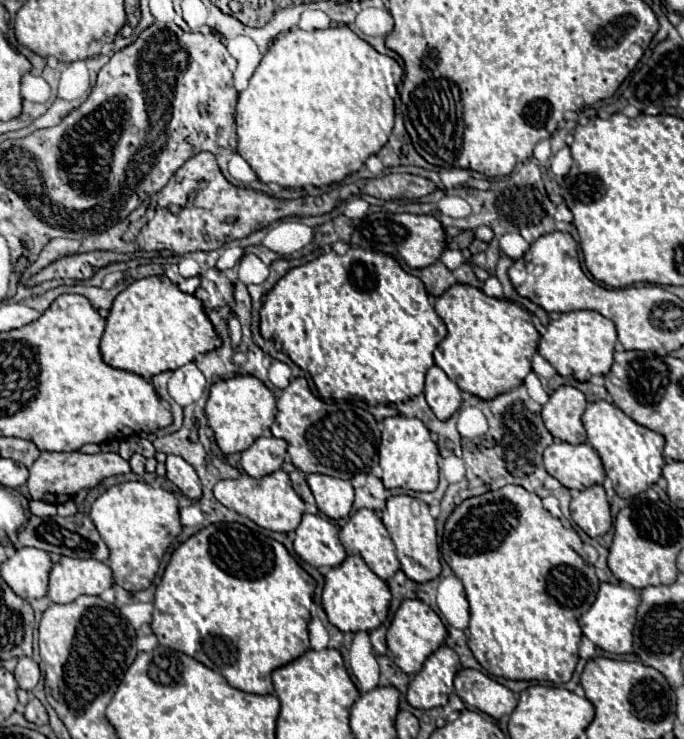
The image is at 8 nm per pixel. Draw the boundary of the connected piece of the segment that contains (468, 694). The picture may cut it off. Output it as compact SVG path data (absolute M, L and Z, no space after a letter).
M460 668L454 676L454 690L462 702L486 712L496 720L516 708L516 696L480 670Z

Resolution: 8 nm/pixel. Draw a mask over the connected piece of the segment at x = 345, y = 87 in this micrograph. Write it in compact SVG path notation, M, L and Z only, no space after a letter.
M332 26L326 30L300 30L300 28L292 28L288 30L282 38L274 40L268 48L268 52L264 54L262 62L258 64L256 72L252 74L248 88L240 92L238 96L238 104L236 104L236 136L238 136L238 146L236 152L252 166L252 170L258 174L258 178L264 184L278 184L282 188L294 188L294 186L326 186L332 182L340 182L344 180L350 172L356 172L364 166L366 158L372 154L378 154L380 148L388 142L388 136L392 132L395 120L394 99L398 95L397 85L402 81L403 69L400 64L384 54L378 54L368 42L364 42L362 38L358 38L348 26Z

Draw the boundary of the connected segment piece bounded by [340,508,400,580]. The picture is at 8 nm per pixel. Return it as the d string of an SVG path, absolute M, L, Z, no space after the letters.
M356 510L340 528L340 542L348 554L360 554L382 580L390 580L400 570L394 542L374 510Z

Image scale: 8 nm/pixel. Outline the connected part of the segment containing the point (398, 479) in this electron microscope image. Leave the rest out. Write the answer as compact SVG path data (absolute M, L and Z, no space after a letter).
M392 416L384 420L382 430L382 442L380 442L380 466L384 470L382 482L386 488L406 488L416 492L432 492L438 486L438 446L430 438L428 428L418 418L406 418L406 416Z

